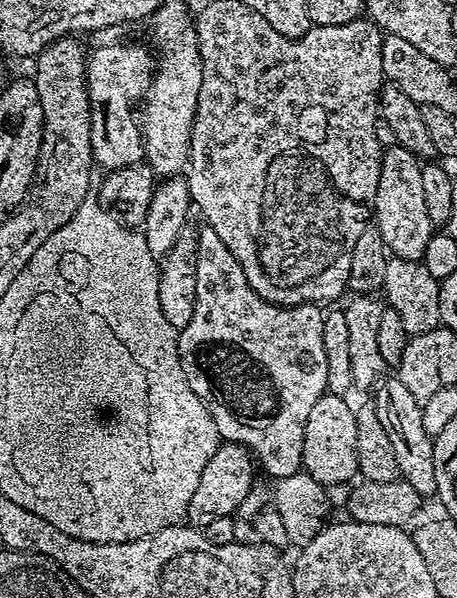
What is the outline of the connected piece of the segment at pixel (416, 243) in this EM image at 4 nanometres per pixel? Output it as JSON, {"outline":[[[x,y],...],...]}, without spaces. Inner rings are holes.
{"outline":[[[394,144],[392,148],[386,148],[381,155],[381,175],[373,208],[375,227],[380,231],[386,250],[392,256],[418,261],[430,242],[433,226],[430,215],[427,214],[424,190],[421,190],[421,201],[417,201],[421,209],[417,209],[417,213],[413,213],[413,221],[409,221],[409,156],[413,153],[398,144]]]}

